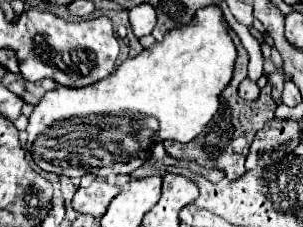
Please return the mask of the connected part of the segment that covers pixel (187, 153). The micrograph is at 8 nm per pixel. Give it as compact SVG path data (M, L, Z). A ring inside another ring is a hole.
M233 33L233 37L235 37L233 41L237 43L239 57L235 61L233 79L227 85L227 89L223 91L223 95L221 95L221 109L219 109L219 113L209 121L207 129L203 129L203 133L199 137L195 137L195 141L189 141L189 143L165 141L163 143L165 145L165 151L171 157L195 161L201 167L215 167L215 169L223 171L229 181L235 181L235 179L239 179L245 173L245 157L249 153L249 145L253 141L253 135L265 125L265 121L275 119L275 109L277 109L275 101L271 99L271 87L269 85L265 85L265 89L261 91L259 99L255 99L255 101L245 101L245 99L239 97L237 87L247 77L247 61L249 61L249 55L243 49L243 45L239 43L239 37L235 33Z

